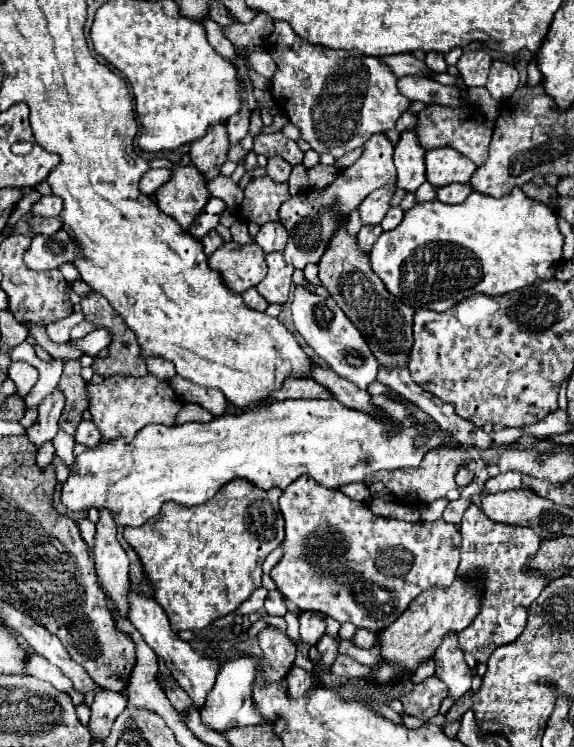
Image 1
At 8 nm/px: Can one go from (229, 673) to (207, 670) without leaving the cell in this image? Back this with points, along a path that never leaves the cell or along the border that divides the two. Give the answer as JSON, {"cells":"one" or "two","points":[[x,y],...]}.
{"cells":"two","points":[[199,709],[202,709],[206,705],[208,694],[212,691],[213,685],[216,683],[216,678],[218,677],[221,668],[221,663]]}

